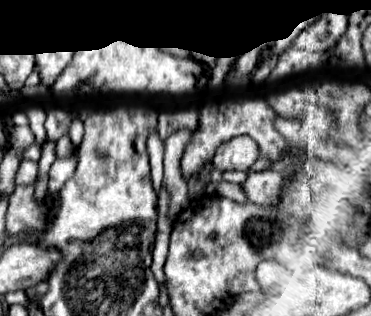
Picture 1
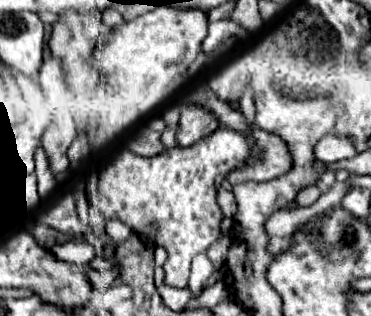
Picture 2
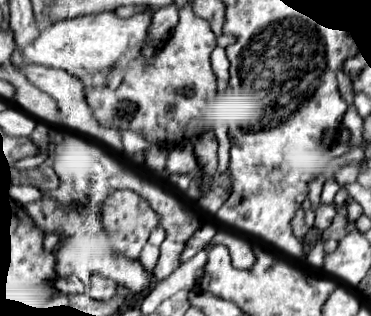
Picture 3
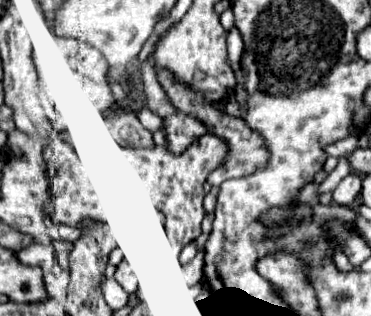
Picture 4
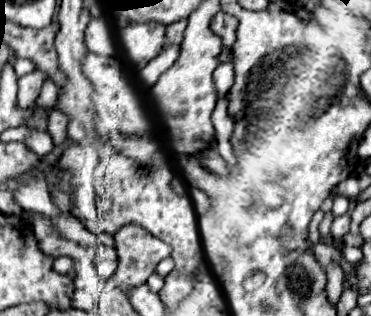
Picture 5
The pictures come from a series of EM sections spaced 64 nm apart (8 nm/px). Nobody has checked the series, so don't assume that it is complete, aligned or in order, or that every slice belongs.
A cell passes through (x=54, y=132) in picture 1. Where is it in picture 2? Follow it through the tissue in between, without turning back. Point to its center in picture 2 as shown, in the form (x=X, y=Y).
(x=357, y=202)

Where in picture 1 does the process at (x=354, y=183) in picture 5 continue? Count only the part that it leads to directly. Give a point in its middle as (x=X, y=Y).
(x=26, y=172)

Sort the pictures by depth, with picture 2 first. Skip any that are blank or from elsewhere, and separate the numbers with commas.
2, 4, 5, 3, 1

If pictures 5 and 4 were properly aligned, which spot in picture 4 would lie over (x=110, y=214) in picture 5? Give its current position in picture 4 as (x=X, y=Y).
(x=64, y=201)

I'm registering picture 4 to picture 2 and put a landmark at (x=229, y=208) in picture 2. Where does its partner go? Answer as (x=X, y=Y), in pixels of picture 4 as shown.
(x=214, y=207)

